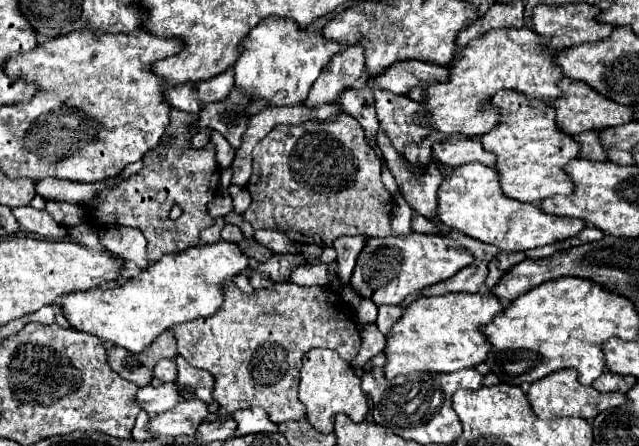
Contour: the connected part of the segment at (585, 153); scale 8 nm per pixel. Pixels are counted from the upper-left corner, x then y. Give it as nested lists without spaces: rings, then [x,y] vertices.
[[[583,132],[583,134],[577,134],[573,138],[579,140],[579,144],[581,144],[579,158],[585,158],[585,160],[605,160],[605,150],[599,144],[597,132]]]

